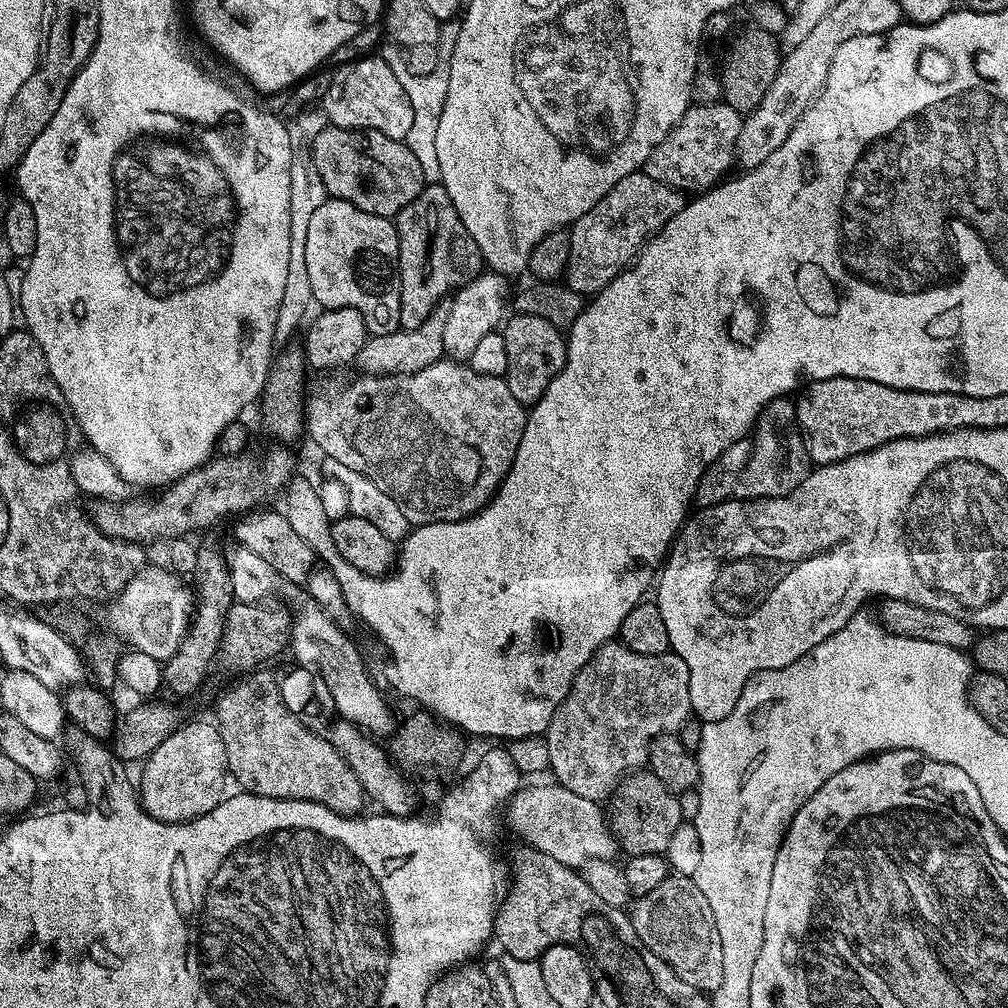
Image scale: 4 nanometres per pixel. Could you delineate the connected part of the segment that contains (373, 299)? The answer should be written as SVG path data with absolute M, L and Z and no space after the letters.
M329 198L314 210L314 215L310 217L310 226L306 226L306 274L310 274L310 290L312 291L313 301L321 309L326 308L353 308L362 314L366 322L369 333L374 336L385 336L391 332L398 332L400 326L400 239L396 233L395 223L387 216L378 214L366 214L366 210L360 210L346 200L337 200Z

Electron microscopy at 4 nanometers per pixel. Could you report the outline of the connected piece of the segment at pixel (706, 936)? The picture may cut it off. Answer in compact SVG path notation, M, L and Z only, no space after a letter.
M668 875L662 886L654 886L650 894L639 897L631 905L630 915L638 938L642 938L644 945L658 959L666 962L666 966L670 966L674 974L682 978L682 982L694 986L705 994L718 990L724 969L722 938L718 934L718 922L714 918L714 910L710 910L706 894L698 890L691 875Z

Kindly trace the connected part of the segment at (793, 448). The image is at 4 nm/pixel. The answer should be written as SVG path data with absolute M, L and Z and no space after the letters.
M777 398L764 408L764 413L756 421L754 437L751 441L752 453L740 475L739 495L744 498L761 496L784 496L793 492L810 471L810 457L806 440L798 431L794 421L798 416L798 408L791 399Z

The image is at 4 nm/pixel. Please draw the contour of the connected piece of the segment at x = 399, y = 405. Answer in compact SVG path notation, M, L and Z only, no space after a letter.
M441 358L435 360L430 366L426 366L426 370L418 370L414 374L398 374L397 376L386 376L383 374L360 374L360 377L356 381L348 380L345 384L339 384L338 381L332 380L329 384L324 384L321 388L316 388L312 393L307 393L306 403L303 405L304 410L304 422L306 425L307 435L312 435L312 440L321 448L320 452L330 458L336 458L342 462L343 466L348 466L350 470L356 470L366 478L370 478L376 483L382 490L386 492L398 504L401 512L404 513L408 519L409 525L415 526L418 524L433 524L434 522L450 522L451 520L464 520L468 516L473 516L475 512L479 512L489 500L492 499L493 492L499 488L501 482L504 481L504 476L510 470L510 466L514 462L514 454L518 450L518 442L522 438L524 433L524 421L526 419L526 408L525 405L518 402L518 398L514 398L514 394L510 394L510 386L508 385L507 379L502 376L491 376L490 374L484 374L478 370L474 370L472 365L467 362L461 362L459 360L453 360L451 358Z

